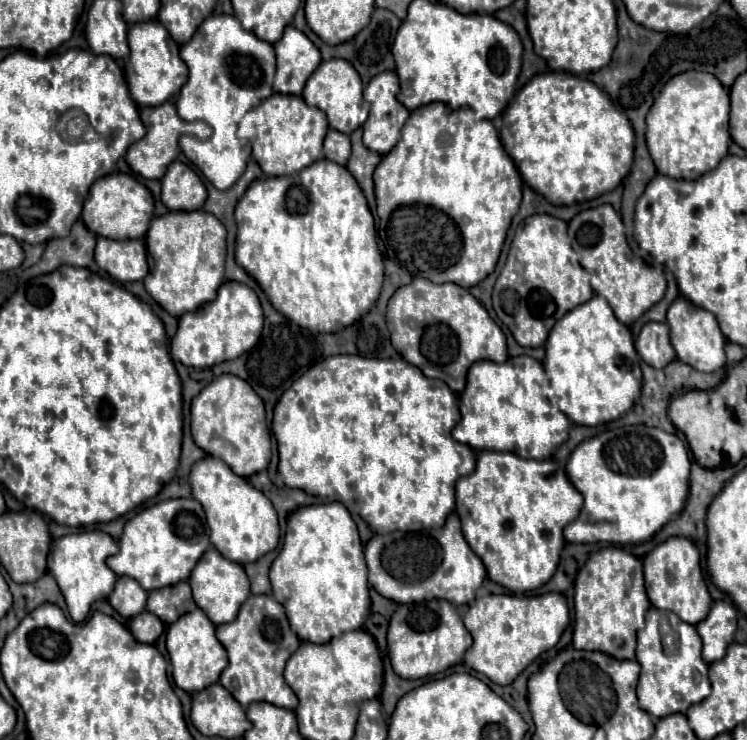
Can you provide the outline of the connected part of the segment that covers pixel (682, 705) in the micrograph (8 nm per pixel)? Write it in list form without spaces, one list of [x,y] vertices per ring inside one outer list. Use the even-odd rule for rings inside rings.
[[[650,608],[646,614],[646,626],[638,632],[636,660],[642,666],[638,682],[638,702],[654,718],[662,718],[674,712],[686,712],[688,706],[704,700],[710,694],[708,664],[702,660],[702,638],[696,628],[680,620],[674,612]],[[664,628],[672,628],[672,642],[666,642]]]

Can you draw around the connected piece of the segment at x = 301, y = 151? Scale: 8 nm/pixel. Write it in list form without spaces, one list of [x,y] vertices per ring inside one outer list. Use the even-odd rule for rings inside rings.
[[[272,94],[260,106],[248,110],[238,124],[238,136],[250,140],[252,156],[268,176],[288,176],[320,160],[326,132],[326,114],[292,94]]]

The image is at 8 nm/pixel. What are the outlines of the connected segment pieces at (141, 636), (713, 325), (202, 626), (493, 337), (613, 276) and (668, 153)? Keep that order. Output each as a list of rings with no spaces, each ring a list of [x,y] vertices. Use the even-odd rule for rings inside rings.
[[[148,610],[140,612],[130,622],[130,632],[134,634],[134,638],[138,642],[144,642],[144,644],[154,644],[158,640],[158,636],[162,634],[162,630],[164,630],[164,624],[160,622],[160,618],[156,618],[156,614],[152,614]]]
[[[678,296],[668,308],[666,322],[670,326],[670,342],[678,354],[678,360],[688,362],[700,372],[714,372],[726,364],[724,356],[726,338],[724,334],[720,334],[720,326],[714,314],[708,314],[708,310],[700,310],[700,306],[692,306],[692,302],[688,302],[684,296]]]
[[[200,608],[180,616],[174,624],[168,626],[166,646],[172,662],[172,678],[180,688],[190,694],[200,692],[212,682],[216,682],[220,678],[220,672],[228,666],[228,656],[224,654],[224,646],[220,646],[220,640],[216,638],[214,630],[216,626]]]
[[[414,278],[410,284],[400,286],[388,300],[386,322],[392,346],[404,360],[418,366],[426,376],[444,380],[452,392],[464,390],[466,372],[472,362],[506,362],[508,358],[502,328],[490,318],[478,298],[454,282],[434,284],[426,278]]]
[[[610,204],[588,208],[576,214],[568,222],[568,236],[570,236],[570,246],[578,254],[582,268],[586,268],[588,274],[592,276],[590,284],[594,292],[608,300],[620,322],[624,322],[626,326],[632,324],[646,310],[650,310],[656,302],[662,300],[666,292],[664,272],[648,266],[644,258],[632,254],[624,234],[622,218]]]
[[[688,70],[670,78],[646,116],[646,144],[658,174],[670,178],[700,178],[728,154],[728,90],[714,74]]]

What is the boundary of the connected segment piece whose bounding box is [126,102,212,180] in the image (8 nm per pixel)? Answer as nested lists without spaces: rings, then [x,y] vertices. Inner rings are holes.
[[[164,102],[160,106],[140,108],[140,118],[142,118],[142,122],[146,126],[146,134],[138,142],[130,144],[128,154],[126,154],[126,162],[130,164],[130,168],[134,172],[138,172],[144,178],[160,180],[164,176],[164,170],[168,168],[168,164],[178,154],[178,138],[182,134],[192,134],[192,136],[198,136],[198,138],[208,138],[212,134],[212,128],[208,124],[204,124],[204,122],[184,122],[176,114],[176,106],[172,102]]]

